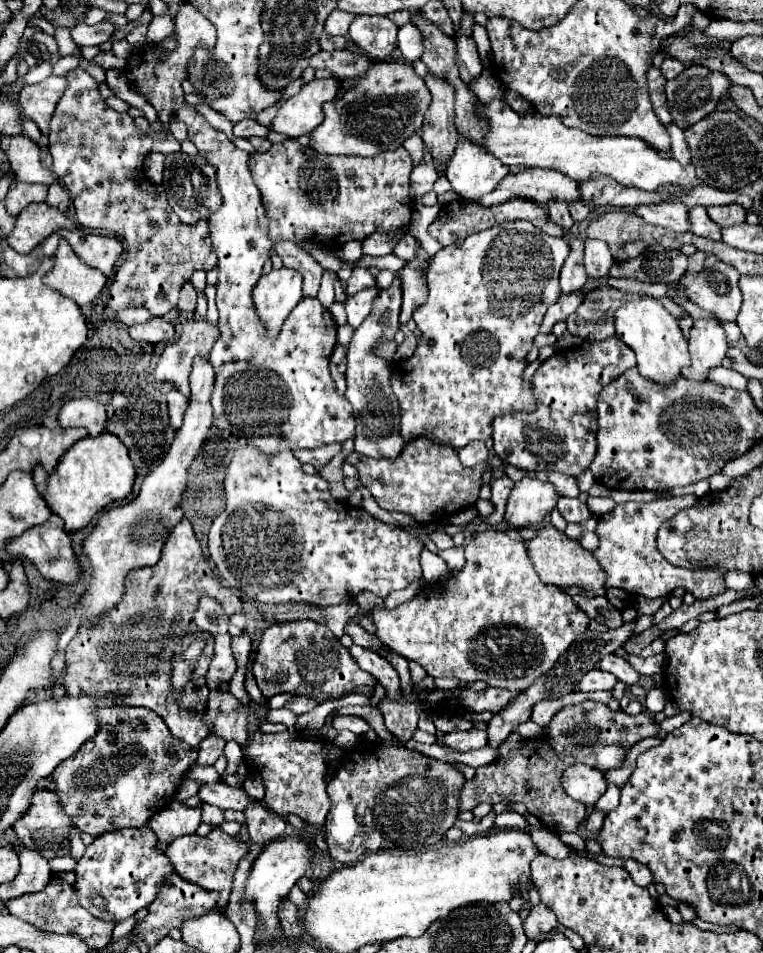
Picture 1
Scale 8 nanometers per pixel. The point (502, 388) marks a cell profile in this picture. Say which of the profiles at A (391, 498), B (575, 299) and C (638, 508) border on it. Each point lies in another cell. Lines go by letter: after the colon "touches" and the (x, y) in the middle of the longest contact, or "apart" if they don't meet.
A: touches (434, 442)
B: touches (546, 311)
C: apart

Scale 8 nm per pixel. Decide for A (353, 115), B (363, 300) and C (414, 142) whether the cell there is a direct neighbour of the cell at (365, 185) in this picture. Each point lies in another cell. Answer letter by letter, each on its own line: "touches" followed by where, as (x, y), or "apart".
A: touches (353, 155)
B: apart
C: touches (408, 154)

